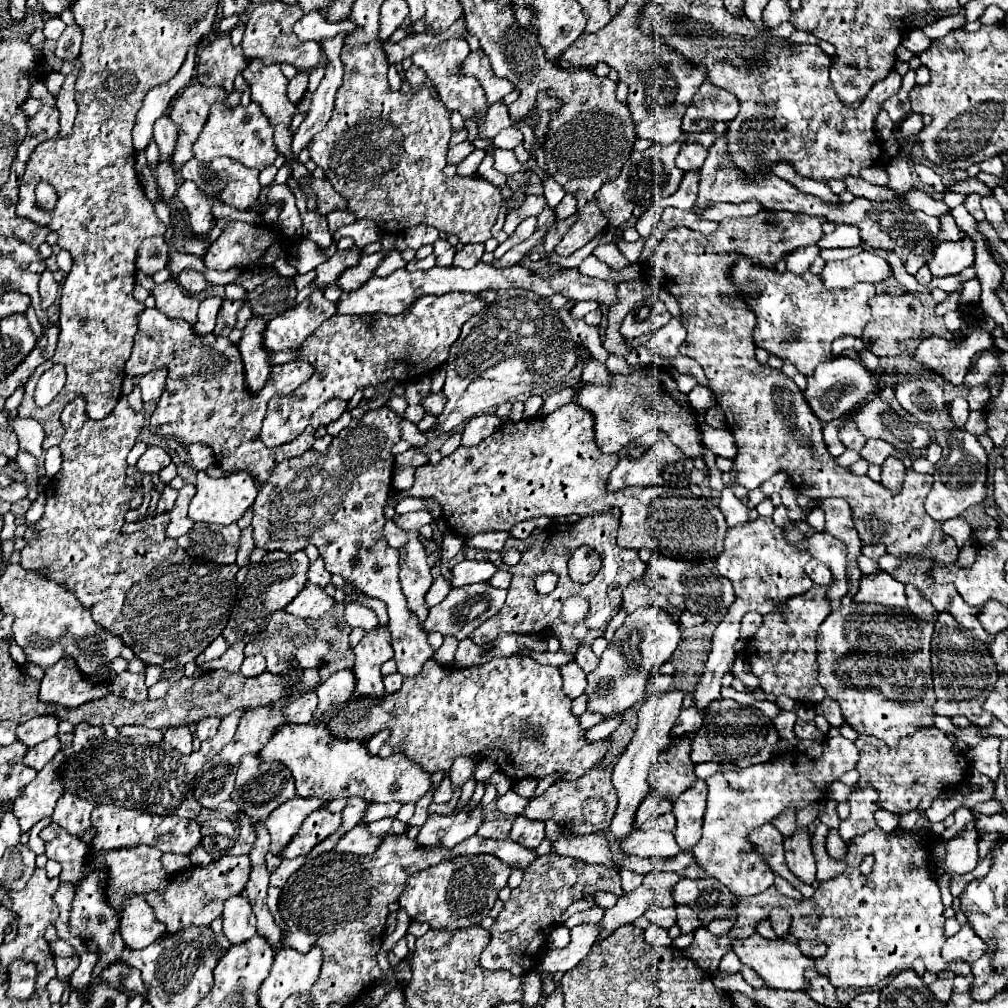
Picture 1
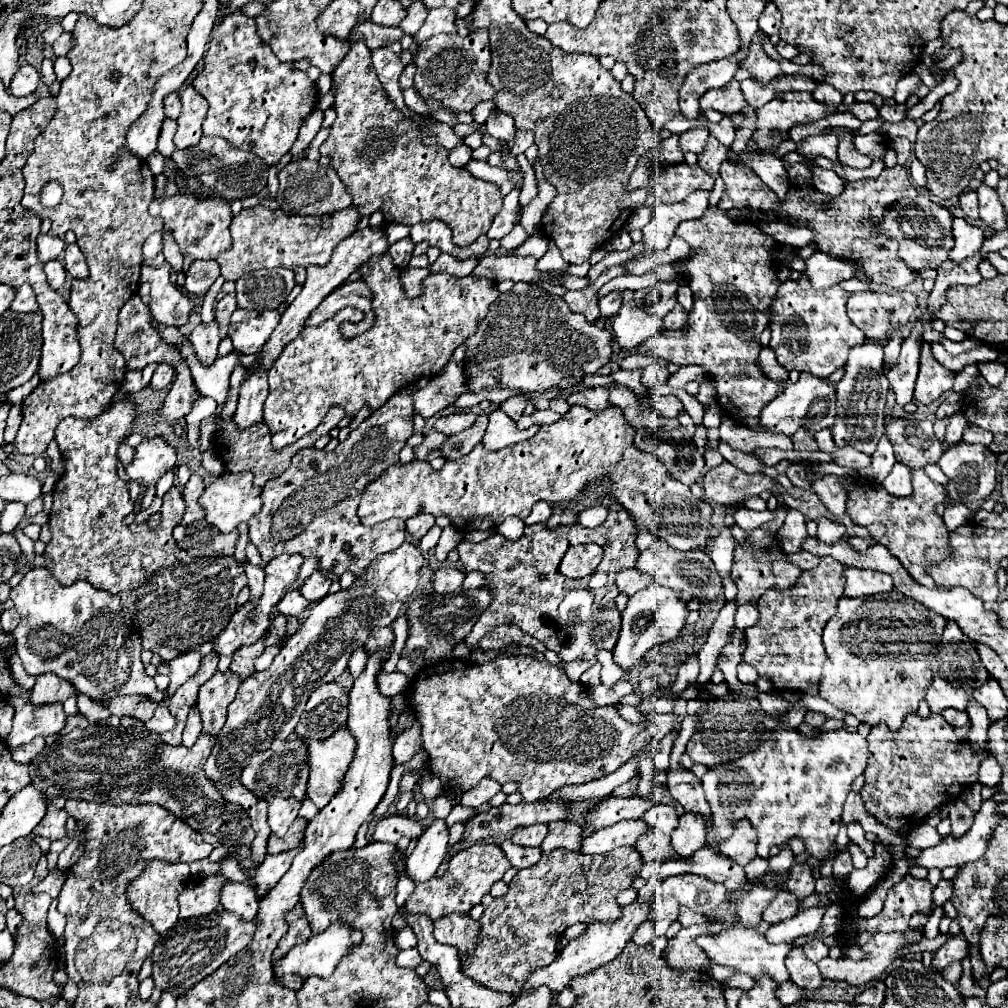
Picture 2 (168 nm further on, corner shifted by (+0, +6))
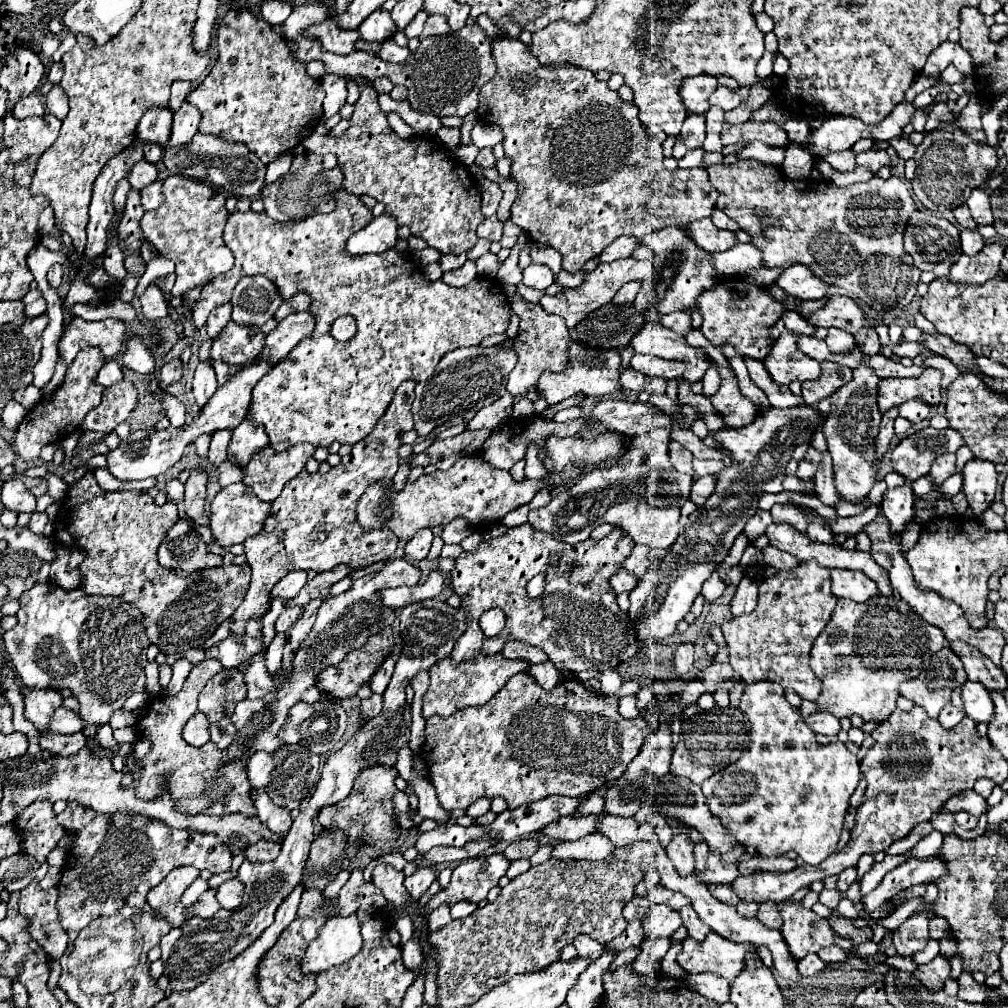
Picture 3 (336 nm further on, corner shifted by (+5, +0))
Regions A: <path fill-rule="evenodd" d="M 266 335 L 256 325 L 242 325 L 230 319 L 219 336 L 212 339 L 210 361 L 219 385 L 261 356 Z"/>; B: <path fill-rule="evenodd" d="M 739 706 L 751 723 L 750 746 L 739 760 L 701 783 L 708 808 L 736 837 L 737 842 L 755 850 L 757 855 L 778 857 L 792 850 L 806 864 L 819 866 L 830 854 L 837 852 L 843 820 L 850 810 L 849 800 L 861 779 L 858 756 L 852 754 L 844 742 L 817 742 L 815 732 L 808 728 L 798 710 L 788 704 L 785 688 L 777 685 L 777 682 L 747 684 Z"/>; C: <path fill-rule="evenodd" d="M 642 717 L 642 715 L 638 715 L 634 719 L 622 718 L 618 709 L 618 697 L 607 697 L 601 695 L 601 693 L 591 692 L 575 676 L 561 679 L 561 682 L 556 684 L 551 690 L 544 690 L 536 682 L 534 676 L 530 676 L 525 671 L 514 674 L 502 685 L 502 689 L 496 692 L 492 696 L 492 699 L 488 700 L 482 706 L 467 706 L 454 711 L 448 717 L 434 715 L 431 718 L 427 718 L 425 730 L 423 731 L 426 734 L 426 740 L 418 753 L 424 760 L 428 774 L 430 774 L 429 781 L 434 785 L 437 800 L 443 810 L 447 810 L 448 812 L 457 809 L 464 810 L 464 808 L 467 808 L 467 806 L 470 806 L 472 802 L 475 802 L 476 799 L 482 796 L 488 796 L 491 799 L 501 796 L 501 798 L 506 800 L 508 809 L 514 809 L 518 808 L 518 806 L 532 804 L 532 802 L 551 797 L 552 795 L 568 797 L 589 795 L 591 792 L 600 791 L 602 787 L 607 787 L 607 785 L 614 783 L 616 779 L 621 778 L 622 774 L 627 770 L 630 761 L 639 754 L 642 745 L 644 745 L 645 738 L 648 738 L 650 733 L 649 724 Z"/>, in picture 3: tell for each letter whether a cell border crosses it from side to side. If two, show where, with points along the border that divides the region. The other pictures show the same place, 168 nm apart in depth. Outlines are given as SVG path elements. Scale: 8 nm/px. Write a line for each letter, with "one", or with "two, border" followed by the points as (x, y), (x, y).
A: two, border (211, 361), (221, 360), (225, 363), (236, 365), (239, 368)
B: one
C: one

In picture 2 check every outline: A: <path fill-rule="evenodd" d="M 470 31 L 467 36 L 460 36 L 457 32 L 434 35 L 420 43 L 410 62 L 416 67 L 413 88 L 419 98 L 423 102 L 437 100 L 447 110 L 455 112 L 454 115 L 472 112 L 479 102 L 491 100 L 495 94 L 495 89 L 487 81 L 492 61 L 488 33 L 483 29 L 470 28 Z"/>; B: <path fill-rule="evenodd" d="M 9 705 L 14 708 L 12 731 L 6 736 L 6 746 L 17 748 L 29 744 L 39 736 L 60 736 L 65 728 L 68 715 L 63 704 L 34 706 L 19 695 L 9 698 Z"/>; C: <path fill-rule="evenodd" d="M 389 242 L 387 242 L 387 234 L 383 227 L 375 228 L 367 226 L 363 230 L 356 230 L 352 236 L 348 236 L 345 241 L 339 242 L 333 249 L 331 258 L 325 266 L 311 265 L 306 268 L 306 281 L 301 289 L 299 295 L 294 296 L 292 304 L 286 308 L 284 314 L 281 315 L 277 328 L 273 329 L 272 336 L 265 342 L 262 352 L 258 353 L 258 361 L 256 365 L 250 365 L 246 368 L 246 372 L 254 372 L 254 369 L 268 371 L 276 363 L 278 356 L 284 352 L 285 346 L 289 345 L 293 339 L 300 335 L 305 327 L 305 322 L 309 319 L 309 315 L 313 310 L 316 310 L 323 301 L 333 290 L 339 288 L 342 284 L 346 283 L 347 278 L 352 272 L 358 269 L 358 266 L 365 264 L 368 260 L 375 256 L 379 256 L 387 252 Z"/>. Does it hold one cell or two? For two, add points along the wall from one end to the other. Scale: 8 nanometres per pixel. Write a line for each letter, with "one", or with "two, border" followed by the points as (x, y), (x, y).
A: one
B: one
C: one

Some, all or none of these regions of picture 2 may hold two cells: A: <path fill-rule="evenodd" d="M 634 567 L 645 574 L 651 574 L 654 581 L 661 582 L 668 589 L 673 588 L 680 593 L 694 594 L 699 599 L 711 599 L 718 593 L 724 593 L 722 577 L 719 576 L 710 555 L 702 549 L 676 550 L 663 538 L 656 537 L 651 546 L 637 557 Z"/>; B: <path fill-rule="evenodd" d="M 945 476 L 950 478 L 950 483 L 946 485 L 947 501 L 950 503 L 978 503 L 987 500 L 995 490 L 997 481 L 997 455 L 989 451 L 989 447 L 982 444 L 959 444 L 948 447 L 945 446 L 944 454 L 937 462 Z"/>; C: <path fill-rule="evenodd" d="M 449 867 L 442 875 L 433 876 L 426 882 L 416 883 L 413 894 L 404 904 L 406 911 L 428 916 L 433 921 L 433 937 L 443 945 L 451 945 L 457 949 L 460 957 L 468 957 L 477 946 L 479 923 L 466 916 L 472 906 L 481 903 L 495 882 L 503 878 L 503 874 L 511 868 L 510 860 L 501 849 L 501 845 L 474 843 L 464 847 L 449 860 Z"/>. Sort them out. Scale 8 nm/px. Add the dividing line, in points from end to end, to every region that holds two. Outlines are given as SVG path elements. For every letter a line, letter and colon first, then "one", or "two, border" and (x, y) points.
A: one
B: one
C: two, border (465, 914), (450, 912), (433, 921)

